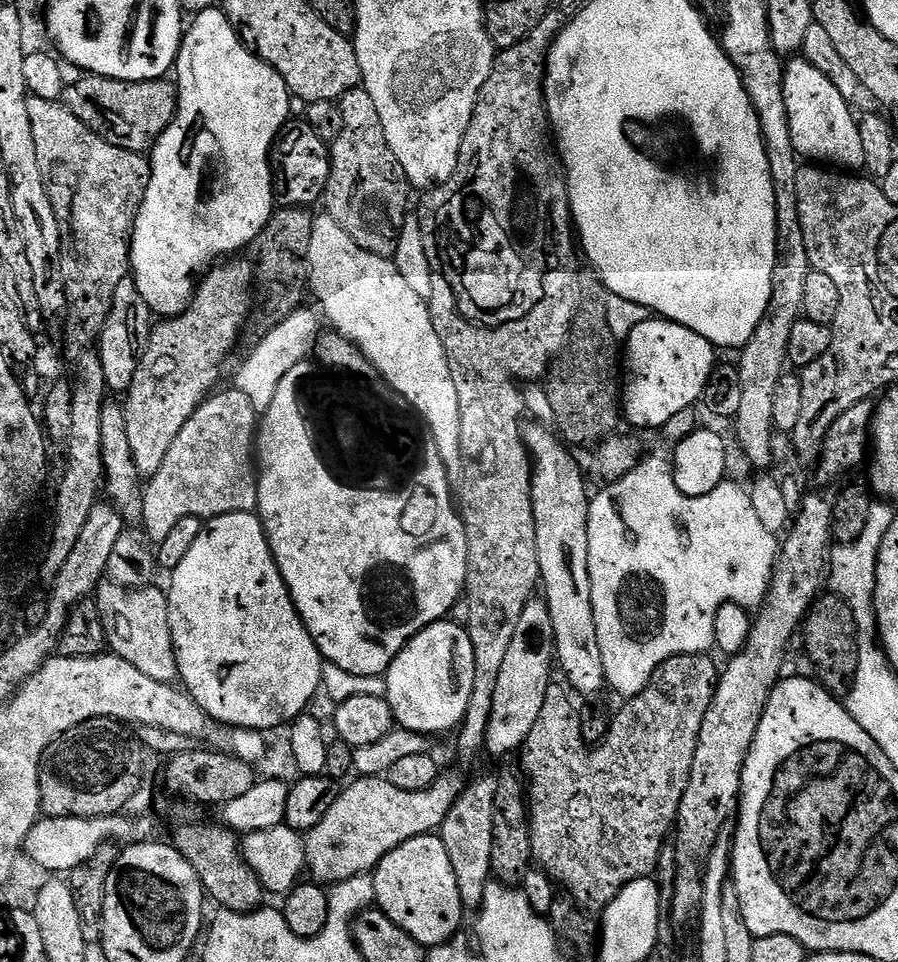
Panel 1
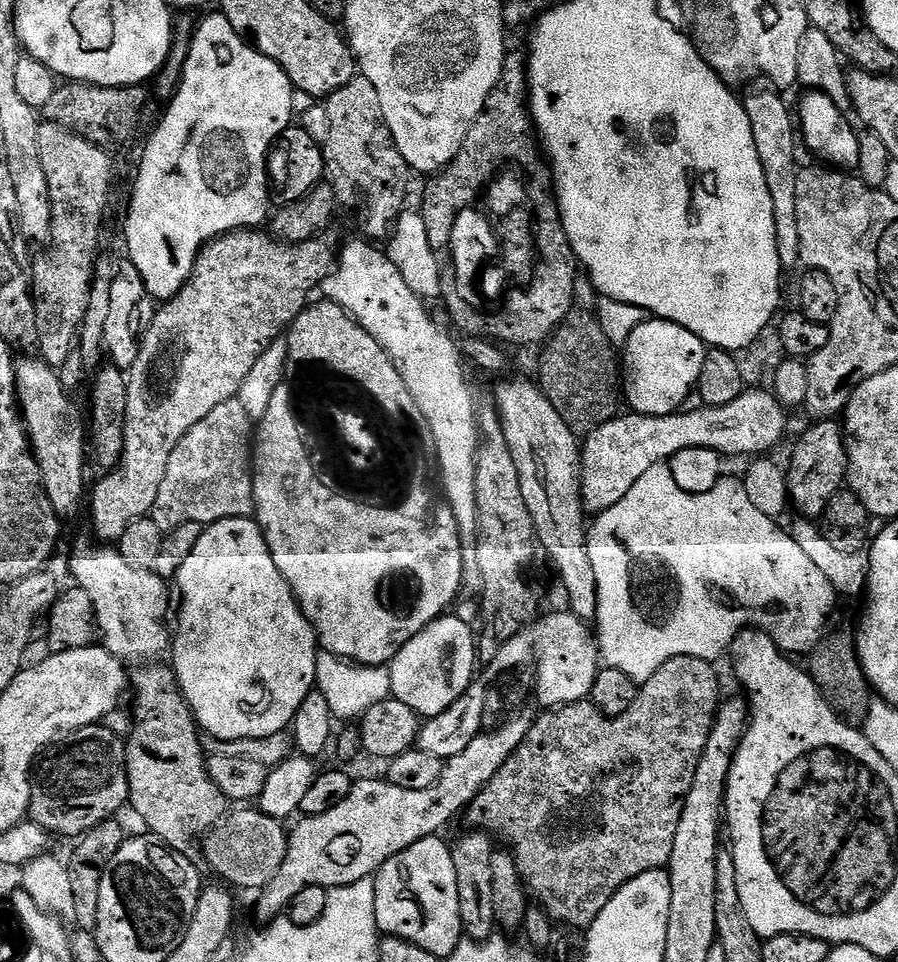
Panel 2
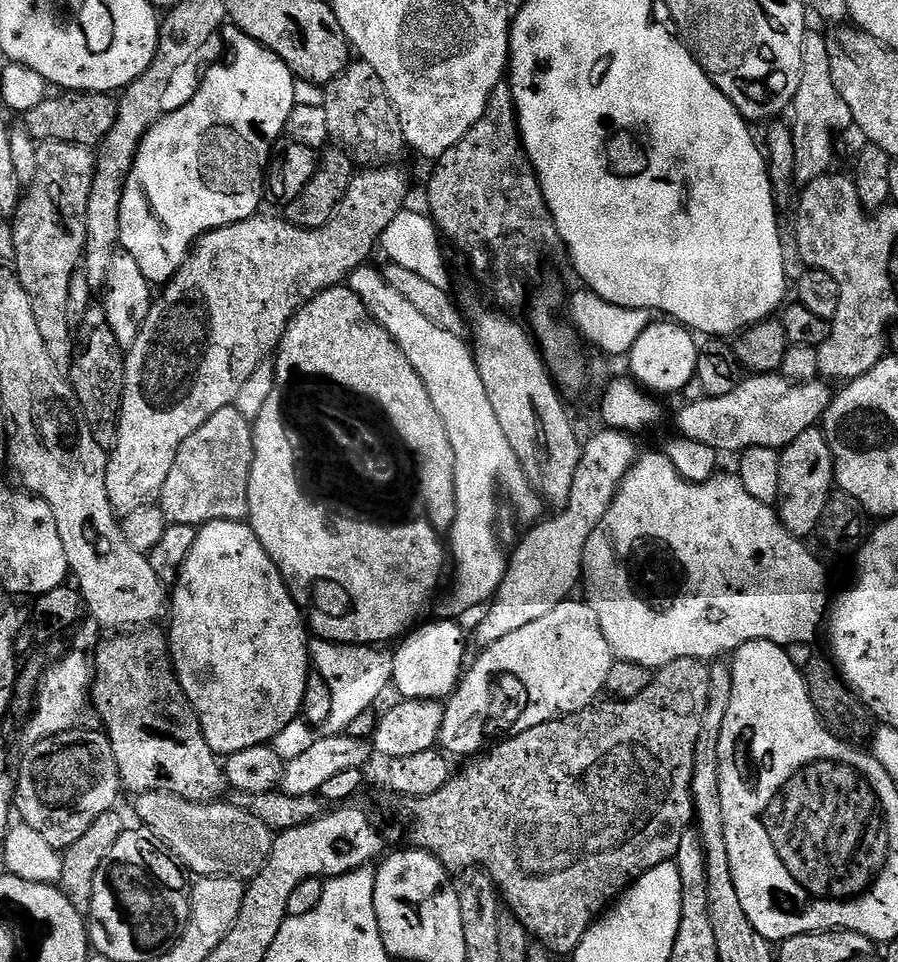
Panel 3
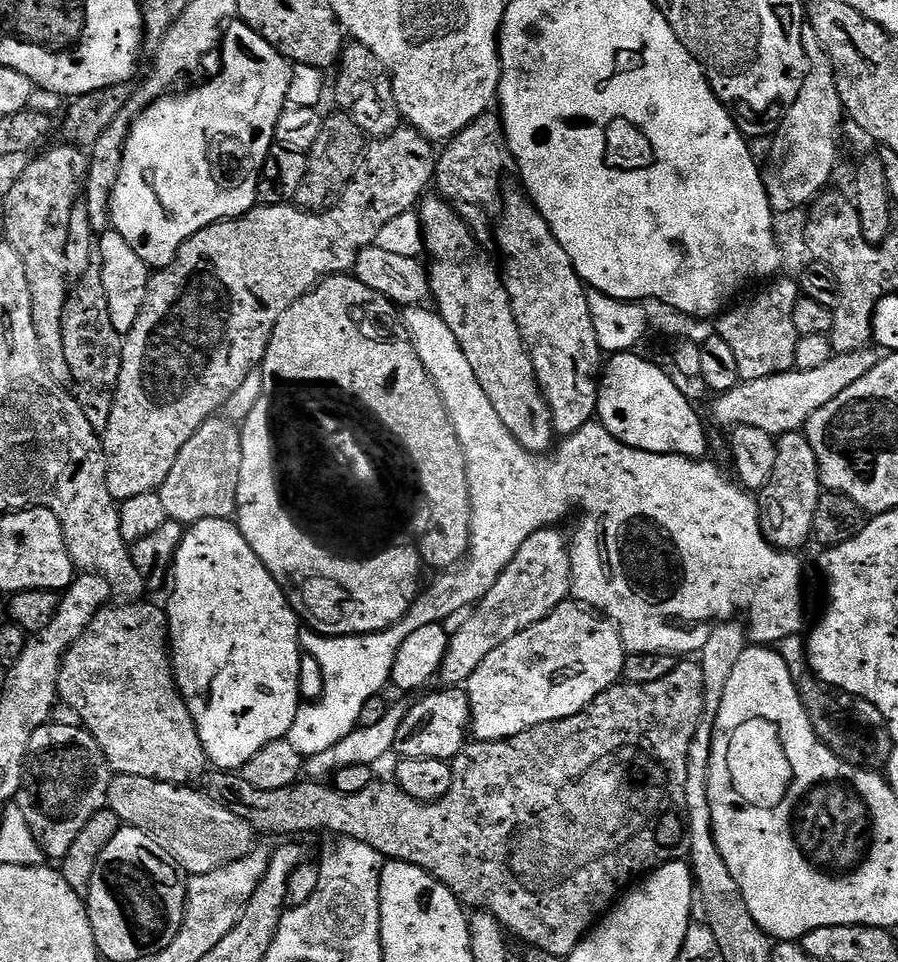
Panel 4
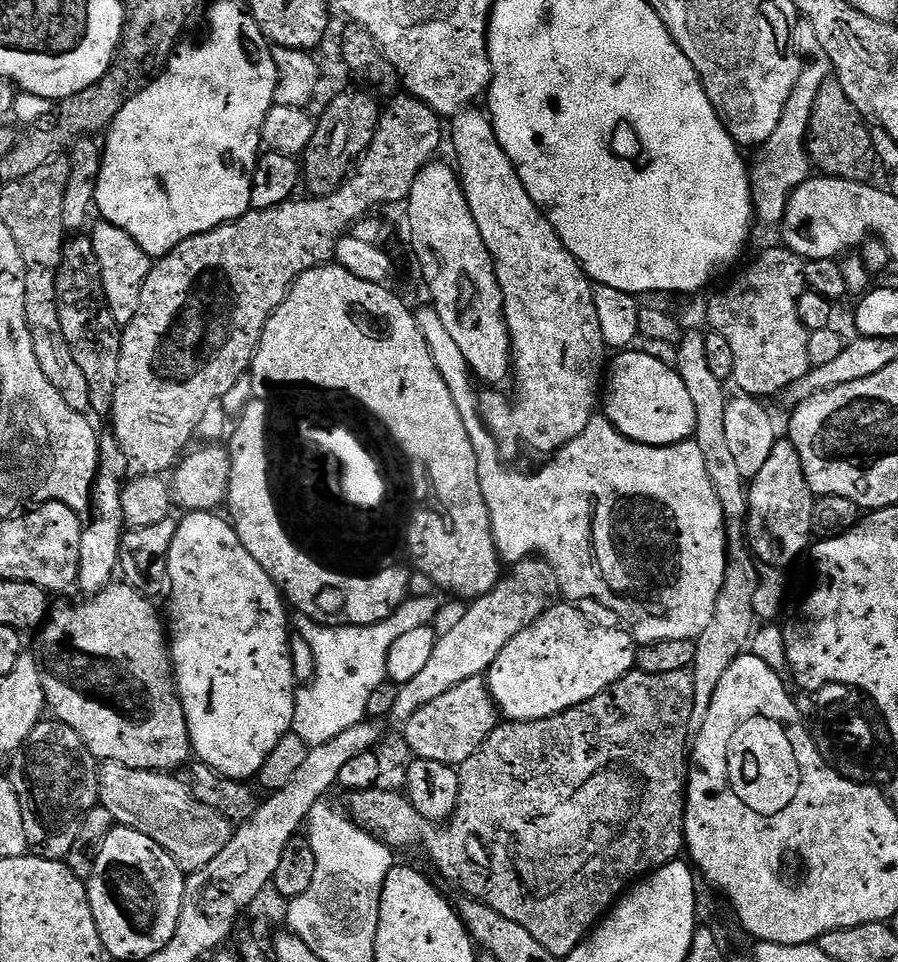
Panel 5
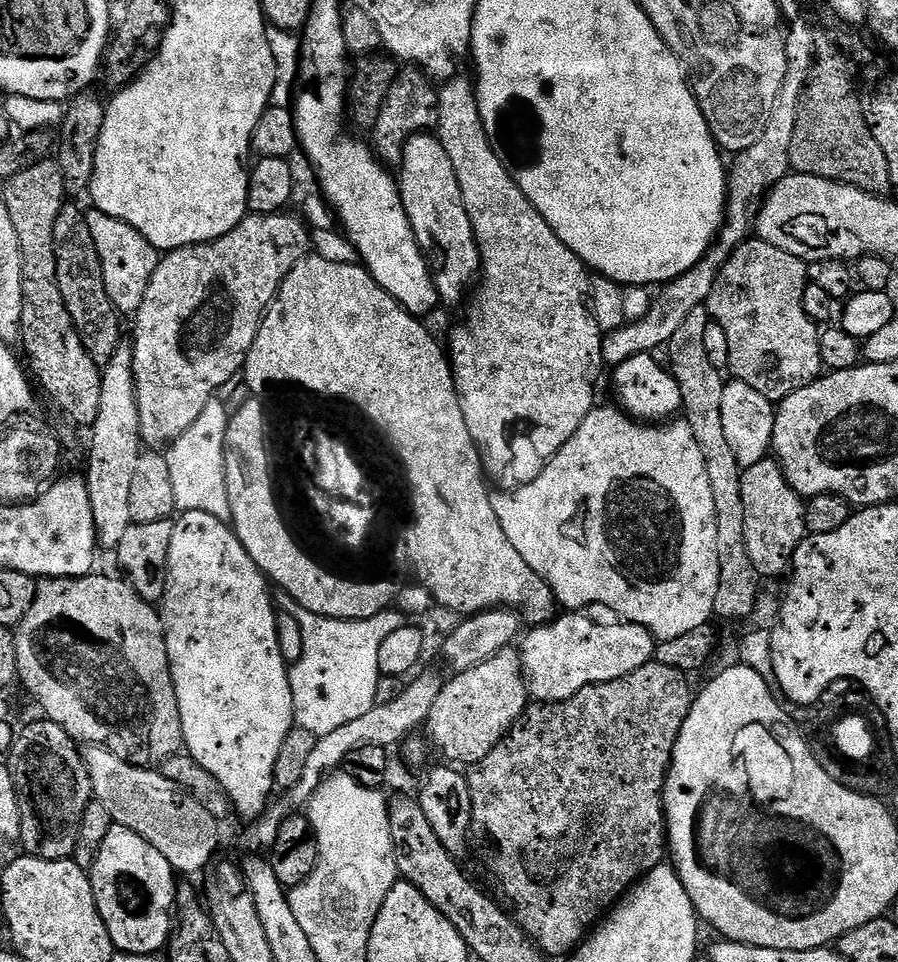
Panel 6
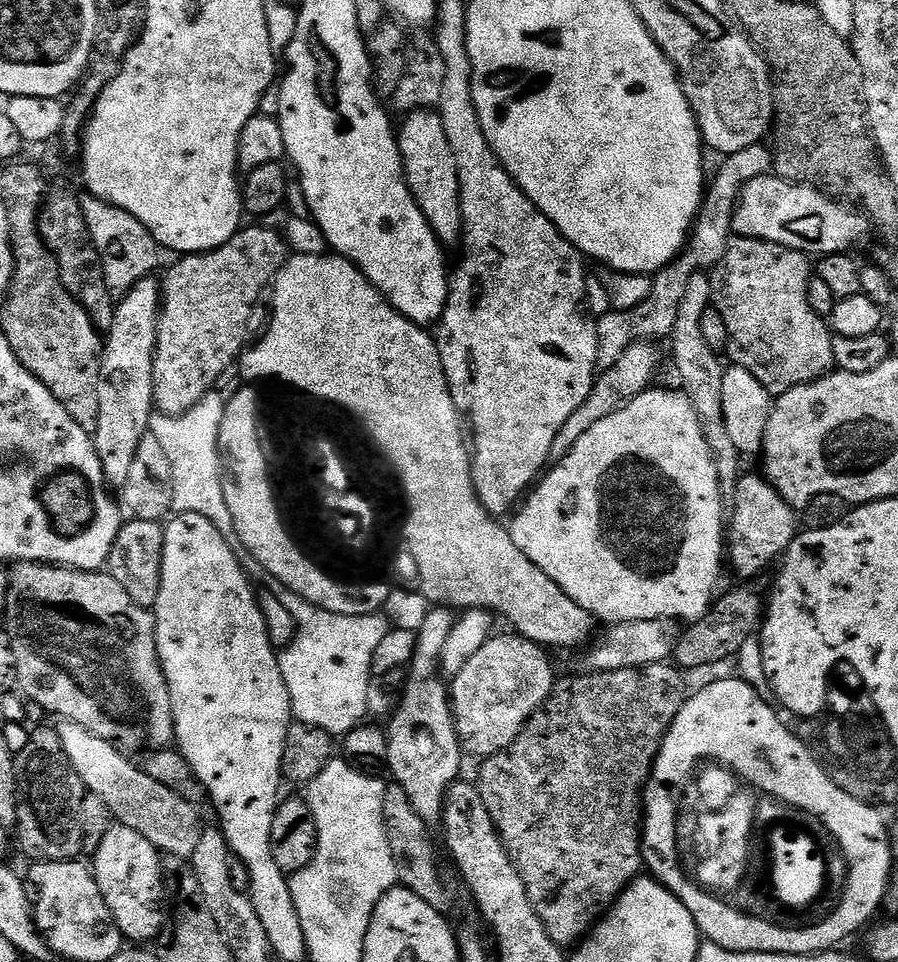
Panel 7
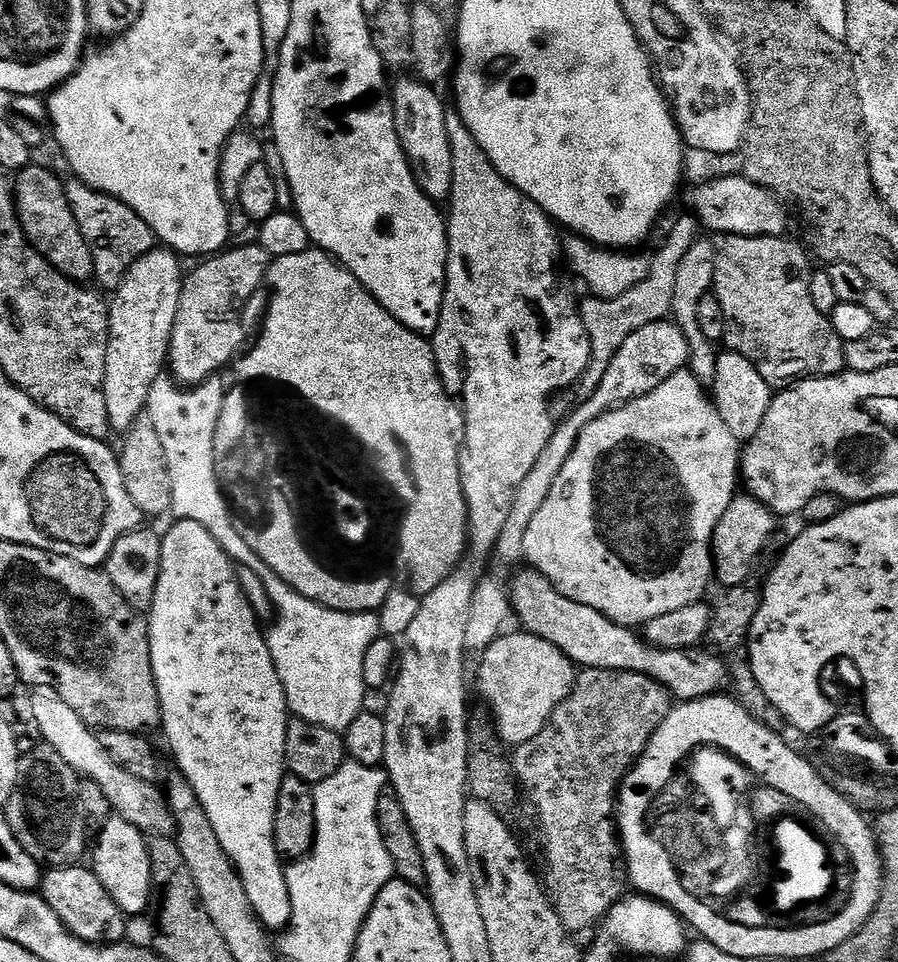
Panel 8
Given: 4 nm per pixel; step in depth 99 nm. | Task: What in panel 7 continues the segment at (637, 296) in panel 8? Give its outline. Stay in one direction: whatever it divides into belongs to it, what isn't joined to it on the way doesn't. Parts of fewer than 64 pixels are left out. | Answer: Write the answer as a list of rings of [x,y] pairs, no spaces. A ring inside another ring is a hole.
[[[761,142],[746,150],[738,150],[734,154],[721,159],[720,169],[716,177],[711,177],[704,193],[704,202],[700,213],[692,226],[690,239],[683,252],[672,263],[667,264],[662,271],[655,273],[652,288],[646,301],[632,307],[629,311],[613,310],[597,319],[596,333],[598,334],[597,369],[605,372],[614,366],[622,354],[630,346],[643,342],[656,342],[658,338],[667,339],[677,322],[678,306],[682,297],[689,289],[690,278],[707,273],[726,254],[728,243],[734,238],[732,230],[732,209],[736,207],[744,183],[759,176],[767,176],[774,168],[774,152],[767,143]]]

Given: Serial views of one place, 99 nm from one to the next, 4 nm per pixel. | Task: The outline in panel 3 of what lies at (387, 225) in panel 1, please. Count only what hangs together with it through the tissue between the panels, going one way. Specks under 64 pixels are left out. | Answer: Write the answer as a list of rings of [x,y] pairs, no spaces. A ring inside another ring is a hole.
[[[363,62],[349,63],[344,72],[324,88],[323,107],[329,141],[347,150],[357,165],[380,166],[395,161],[392,159],[400,151],[405,151],[398,114],[386,94],[386,86],[382,86],[382,78],[374,74],[374,66]]]

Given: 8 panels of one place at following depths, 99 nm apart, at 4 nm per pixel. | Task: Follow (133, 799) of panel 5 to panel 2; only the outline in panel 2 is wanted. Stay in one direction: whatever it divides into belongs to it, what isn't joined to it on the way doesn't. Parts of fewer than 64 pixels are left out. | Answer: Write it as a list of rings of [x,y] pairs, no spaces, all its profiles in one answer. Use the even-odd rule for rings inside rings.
[[[262,811],[235,812],[203,837],[204,856],[208,859],[209,866],[225,880],[221,880],[225,885],[233,889],[265,888],[274,878],[274,874],[278,874],[282,860],[286,858],[288,832],[281,821],[268,817]]]

